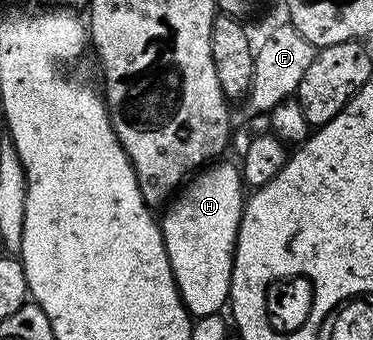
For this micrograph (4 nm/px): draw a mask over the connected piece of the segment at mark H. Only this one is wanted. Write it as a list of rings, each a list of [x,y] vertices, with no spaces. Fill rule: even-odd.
[[[222,162],[199,170],[165,208],[166,216],[160,219],[162,240],[182,304],[194,317],[219,314],[230,298],[234,244],[238,241],[244,206],[244,184],[241,170],[235,164]]]

